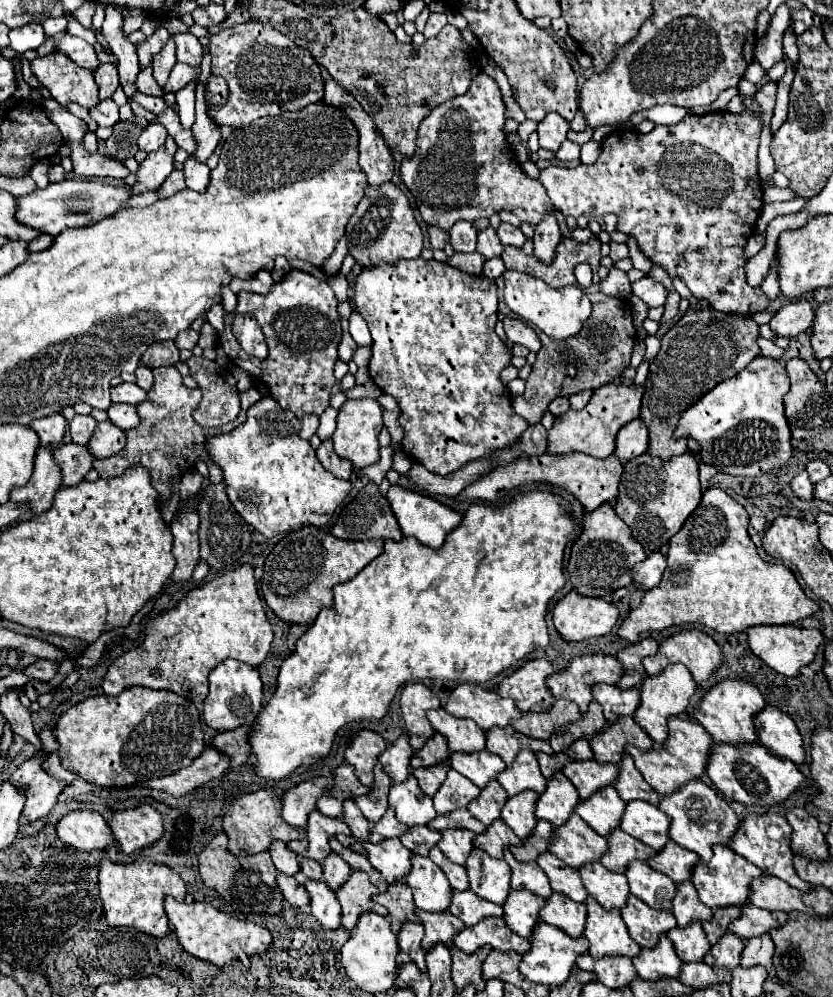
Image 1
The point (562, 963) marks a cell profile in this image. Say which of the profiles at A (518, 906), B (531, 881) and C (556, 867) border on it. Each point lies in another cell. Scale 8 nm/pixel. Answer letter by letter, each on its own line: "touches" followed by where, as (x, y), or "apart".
A: touches (533, 928)
B: apart
C: apart

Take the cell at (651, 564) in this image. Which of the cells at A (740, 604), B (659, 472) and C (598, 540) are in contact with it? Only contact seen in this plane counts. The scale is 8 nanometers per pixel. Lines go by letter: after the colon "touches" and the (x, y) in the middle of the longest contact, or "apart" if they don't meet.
A: touches (662, 573)
B: touches (655, 549)
C: touches (635, 566)

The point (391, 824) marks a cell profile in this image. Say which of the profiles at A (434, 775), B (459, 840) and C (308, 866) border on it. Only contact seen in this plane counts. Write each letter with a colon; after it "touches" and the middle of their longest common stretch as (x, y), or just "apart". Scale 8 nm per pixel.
A: apart
B: apart
C: apart

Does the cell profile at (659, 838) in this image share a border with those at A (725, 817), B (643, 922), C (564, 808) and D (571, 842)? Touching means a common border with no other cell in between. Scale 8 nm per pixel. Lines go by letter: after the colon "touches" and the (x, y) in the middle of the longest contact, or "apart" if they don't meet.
A: touches (669, 820)
B: apart
C: apart
D: apart

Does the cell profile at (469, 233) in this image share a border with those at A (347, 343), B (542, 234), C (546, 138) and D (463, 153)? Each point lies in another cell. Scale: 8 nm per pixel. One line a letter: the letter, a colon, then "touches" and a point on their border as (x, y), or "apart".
A: apart
B: apart
C: apart
D: touches (460, 220)

